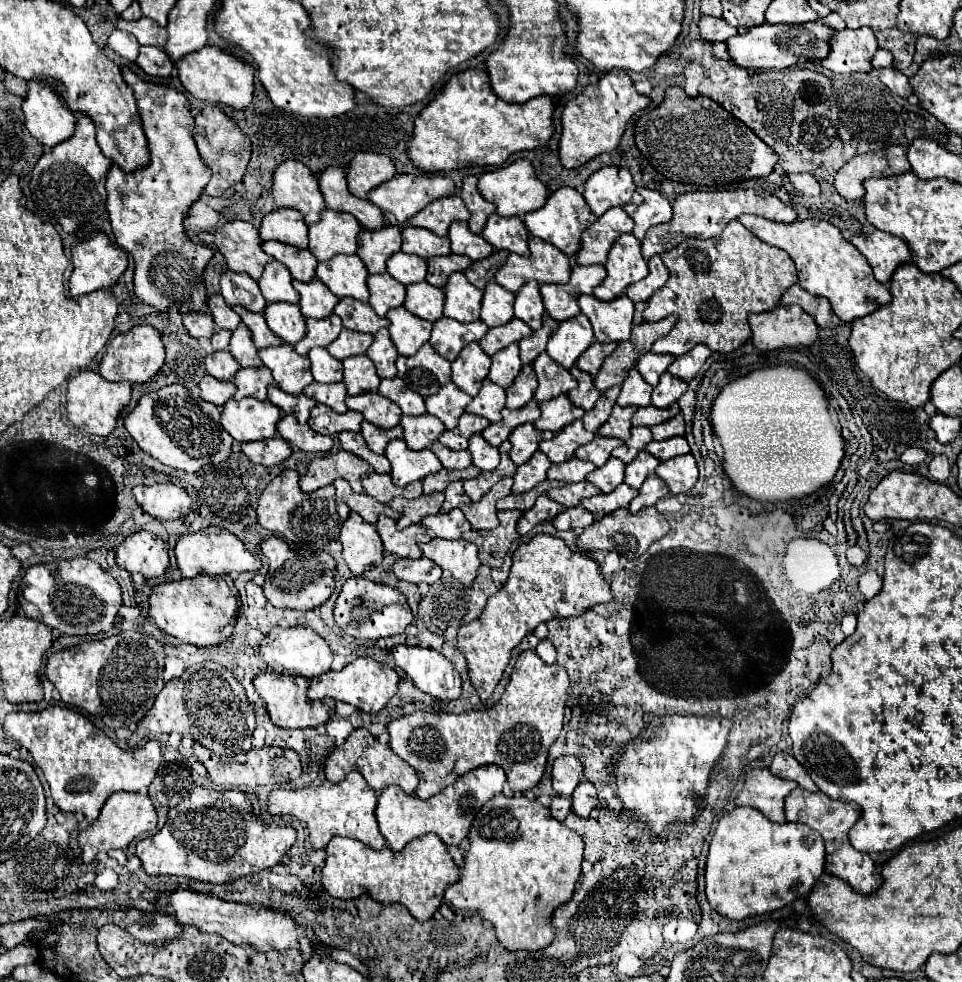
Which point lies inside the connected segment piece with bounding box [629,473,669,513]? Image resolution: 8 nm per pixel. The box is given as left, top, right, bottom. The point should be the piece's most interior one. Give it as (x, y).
(653, 489)

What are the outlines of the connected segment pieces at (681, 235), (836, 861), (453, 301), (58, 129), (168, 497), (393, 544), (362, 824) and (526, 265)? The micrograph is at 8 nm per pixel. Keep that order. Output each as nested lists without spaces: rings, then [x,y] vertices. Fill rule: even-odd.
[[[735,189],[735,191],[691,191],[691,193],[681,193],[673,201],[673,219],[671,223],[655,225],[647,231],[645,239],[641,241],[641,253],[649,261],[653,255],[661,255],[663,251],[669,251],[679,245],[679,241],[687,237],[699,237],[699,239],[709,239],[717,237],[725,225],[731,219],[737,219],[743,213],[753,213],[771,221],[781,221],[781,223],[791,223],[797,219],[797,213],[793,207],[785,205],[779,201],[773,193],[761,191],[761,189]]]
[[[797,787],[785,799],[785,815],[787,815],[787,821],[805,823],[805,825],[809,825],[809,827],[813,827],[815,831],[821,833],[821,837],[825,841],[825,849],[827,849],[825,873],[847,881],[859,893],[875,893],[877,891],[877,887],[881,885],[881,873],[877,871],[877,867],[871,861],[871,857],[867,853],[855,851],[851,847],[849,839],[847,839],[849,829],[861,817],[861,811],[859,811],[859,807],[855,803],[835,801],[835,799],[827,797],[825,793],[809,793],[809,791]]]
[[[453,273],[445,285],[445,317],[461,323],[479,319],[483,291],[473,287],[463,273]]]
[[[27,81],[27,87],[23,99],[27,131],[47,149],[69,139],[75,131],[75,117],[63,107],[63,99],[55,95],[55,89],[35,81]]]
[[[173,483],[159,485],[137,485],[133,489],[137,503],[155,519],[179,519],[185,517],[191,509],[191,499],[185,489]]]
[[[381,515],[377,519],[375,527],[377,527],[377,533],[381,535],[385,551],[389,551],[389,553],[393,553],[397,557],[411,557],[411,559],[423,557],[423,553],[419,549],[419,543],[431,539],[427,529],[421,523],[409,525],[403,531],[399,531],[395,521],[385,517],[385,515]]]
[[[351,771],[337,785],[321,785],[321,787],[303,787],[303,789],[275,789],[269,795],[269,813],[271,815],[293,815],[301,819],[309,829],[309,841],[315,849],[327,847],[333,837],[351,837],[357,839],[371,849],[383,849],[385,839],[377,829],[375,821],[375,805],[377,795],[365,783],[363,775]]]
[[[529,237],[531,257],[521,257],[511,253],[503,267],[497,271],[495,281],[511,293],[517,293],[519,287],[531,279],[539,283],[567,283],[571,277],[571,259],[563,255],[551,243],[543,243],[543,239]]]

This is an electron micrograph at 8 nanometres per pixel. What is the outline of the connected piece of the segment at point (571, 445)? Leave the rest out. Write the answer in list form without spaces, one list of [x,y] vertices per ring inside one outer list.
[[[577,419],[573,423],[569,423],[567,427],[563,427],[563,431],[555,433],[555,437],[551,441],[541,441],[539,449],[553,461],[553,463],[563,463],[567,459],[573,457],[575,449],[589,443],[595,435],[589,433],[583,427],[583,421]]]

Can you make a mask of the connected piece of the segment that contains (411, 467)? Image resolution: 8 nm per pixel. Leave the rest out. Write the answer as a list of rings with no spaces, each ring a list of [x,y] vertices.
[[[395,439],[387,445],[385,457],[391,463],[391,477],[397,487],[405,487],[411,481],[425,479],[429,473],[435,473],[441,469],[439,459],[429,451],[413,451],[405,445],[403,439]]]

